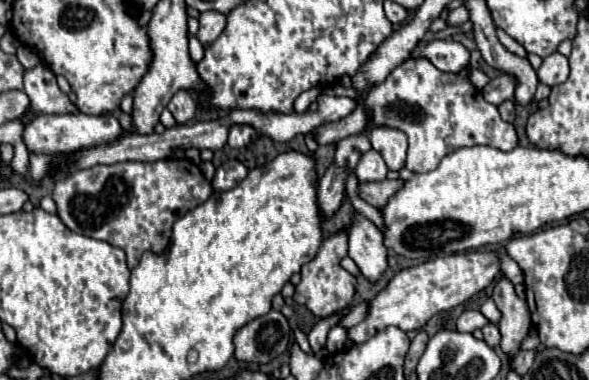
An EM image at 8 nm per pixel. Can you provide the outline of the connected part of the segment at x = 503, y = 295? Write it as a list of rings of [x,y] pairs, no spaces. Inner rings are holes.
[[[507,277],[497,279],[493,287],[493,301],[503,313],[499,321],[499,331],[501,331],[501,349],[511,357],[519,351],[521,341],[527,337],[527,331],[531,327],[531,317],[527,311],[527,301],[519,299],[515,295],[513,283]]]

